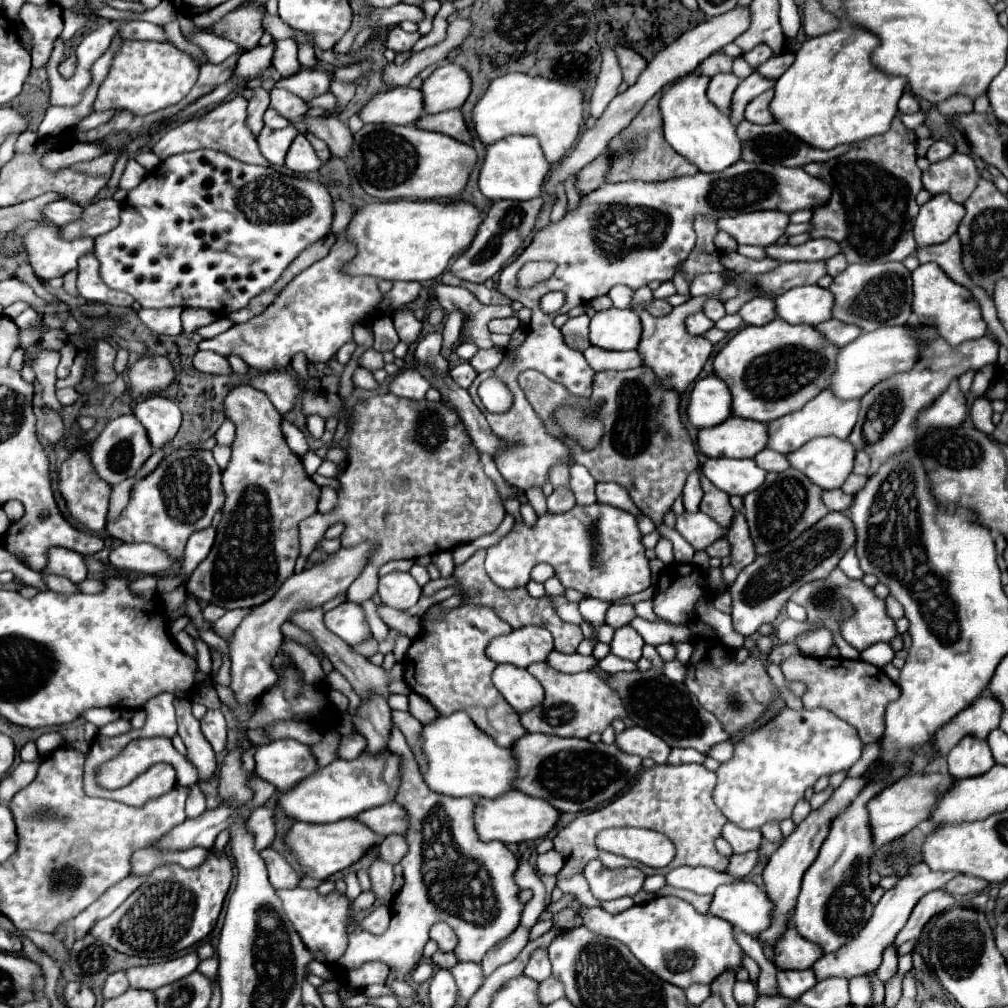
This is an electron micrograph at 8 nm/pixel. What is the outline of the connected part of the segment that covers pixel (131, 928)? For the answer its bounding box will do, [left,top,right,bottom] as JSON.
[90,848,232,958]

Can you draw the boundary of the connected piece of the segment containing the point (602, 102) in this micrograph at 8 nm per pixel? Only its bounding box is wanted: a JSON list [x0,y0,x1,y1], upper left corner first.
[588,48,622,118]

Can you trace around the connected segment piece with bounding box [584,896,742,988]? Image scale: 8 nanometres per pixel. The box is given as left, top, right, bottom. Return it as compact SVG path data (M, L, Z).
M658 896L646 904L636 904L620 914L608 914L602 908L590 908L586 912L584 924L592 932L598 932L600 936L620 940L622 944L626 944L632 950L632 954L642 964L646 964L646 968L650 968L650 972L654 972L658 978L662 978L670 984L676 984L680 988L688 988L694 982L710 984L720 972L724 972L728 968L736 970L740 966L742 950L738 948L738 944L732 938L734 928L730 924L726 924L724 920L718 920L710 914L700 914L692 904L688 904L686 900L676 898L676 896Z

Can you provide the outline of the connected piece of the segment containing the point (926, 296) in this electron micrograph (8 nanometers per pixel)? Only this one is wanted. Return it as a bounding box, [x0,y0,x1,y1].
[912,264,986,346]

